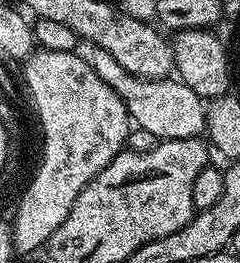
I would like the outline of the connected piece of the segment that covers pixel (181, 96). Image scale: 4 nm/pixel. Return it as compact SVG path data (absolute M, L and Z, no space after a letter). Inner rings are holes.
M78 39L75 48L79 57L119 93L129 111L129 118L138 127L153 133L159 141L166 139L196 139L205 130L206 104L197 96L195 89L181 82L176 77L163 79L140 79L137 75L130 75L124 71L114 59L108 58L103 49L94 47L91 41Z

